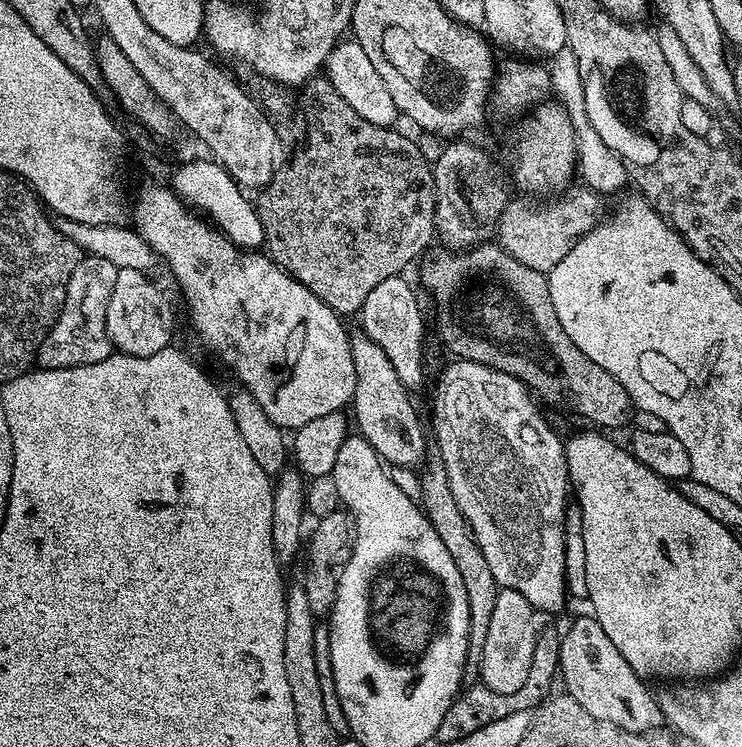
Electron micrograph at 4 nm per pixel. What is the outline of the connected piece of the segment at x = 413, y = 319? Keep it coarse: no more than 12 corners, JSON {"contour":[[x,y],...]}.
{"contour":[[398,275],[378,282],[359,327],[409,390],[424,384],[424,312]]}

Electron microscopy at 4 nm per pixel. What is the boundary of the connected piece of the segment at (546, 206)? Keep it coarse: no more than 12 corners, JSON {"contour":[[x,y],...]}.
{"contour":[[587,186],[509,199],[500,248],[545,274],[602,219]]}

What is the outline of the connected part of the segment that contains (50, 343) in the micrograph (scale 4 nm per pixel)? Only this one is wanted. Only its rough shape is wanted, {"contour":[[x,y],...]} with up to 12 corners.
{"contour":[[85,255],[70,274],[40,368],[113,355],[106,309],[118,268]]}

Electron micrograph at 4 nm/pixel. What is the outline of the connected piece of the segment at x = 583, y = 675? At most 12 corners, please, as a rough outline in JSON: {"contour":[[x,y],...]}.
{"contour":[[595,616],[560,637],[563,691],[645,729],[664,711]]}

